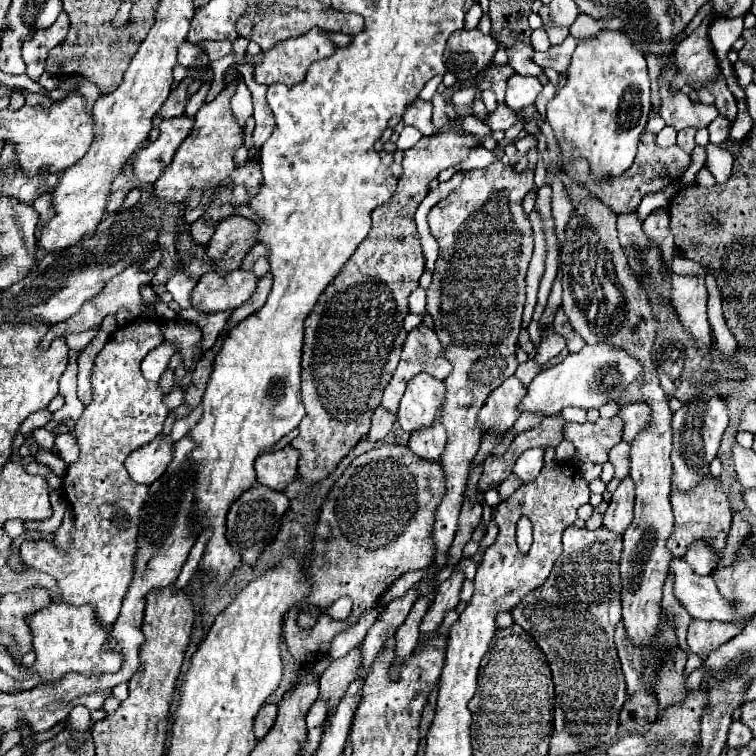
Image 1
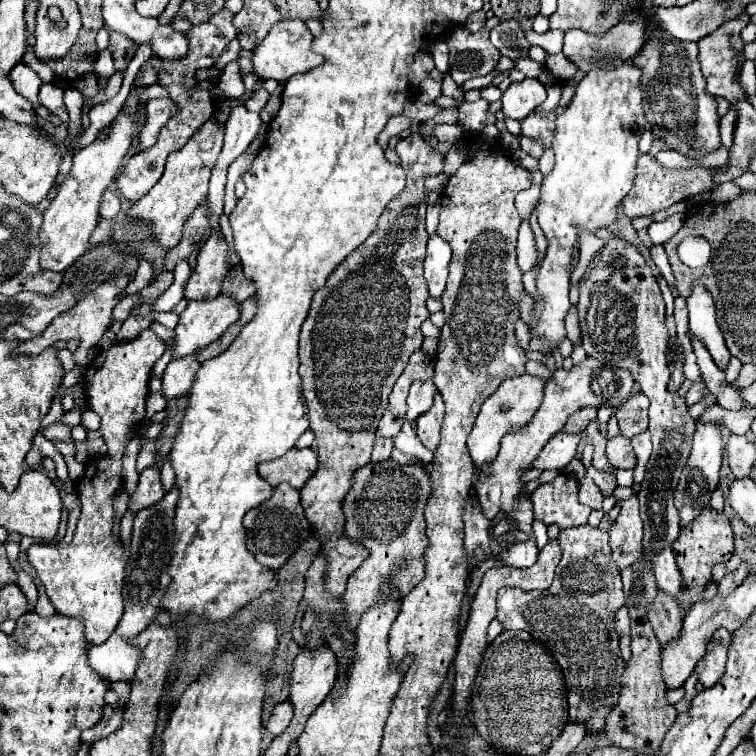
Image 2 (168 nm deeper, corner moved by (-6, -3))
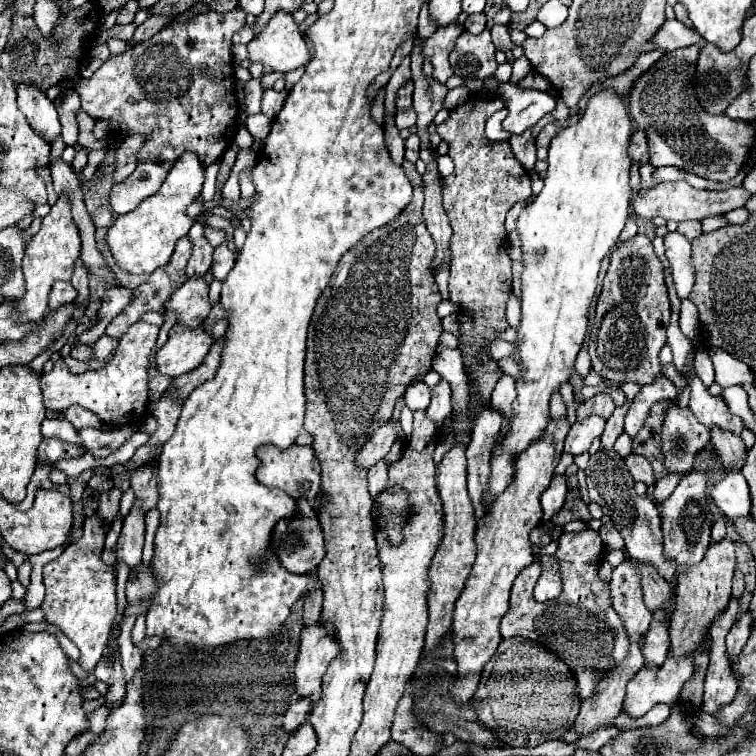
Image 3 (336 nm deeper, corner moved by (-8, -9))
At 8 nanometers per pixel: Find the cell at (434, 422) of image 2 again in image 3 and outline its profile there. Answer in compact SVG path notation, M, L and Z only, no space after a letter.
M440 379L440 383L432 389L432 401L430 401L426 413L438 427L444 425L444 421L450 417L452 407L450 407L450 385L448 385L448 381Z

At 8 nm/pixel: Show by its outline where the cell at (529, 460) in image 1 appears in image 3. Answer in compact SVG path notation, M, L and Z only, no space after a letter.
M588 415L582 421L576 421L570 427L570 433L564 443L564 451L570 455L580 455L580 453L588 451L592 439L602 435L604 425L606 425L606 419L600 415Z

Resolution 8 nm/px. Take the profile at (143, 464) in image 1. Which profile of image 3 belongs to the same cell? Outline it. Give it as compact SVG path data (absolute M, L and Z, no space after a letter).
M140 501L134 503L130 515L124 519L124 527L122 527L122 533L120 533L120 539L118 539L118 547L116 547L116 565L114 569L118 567L118 561L126 563L128 567L136 567L140 565L142 561L142 547L144 547L144 511L140 509Z

